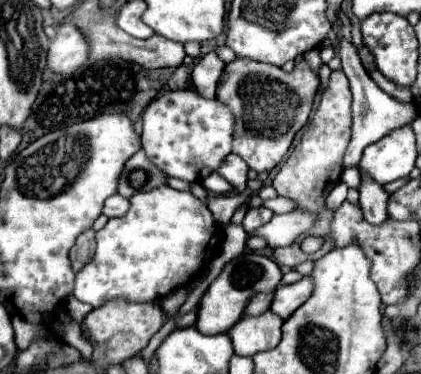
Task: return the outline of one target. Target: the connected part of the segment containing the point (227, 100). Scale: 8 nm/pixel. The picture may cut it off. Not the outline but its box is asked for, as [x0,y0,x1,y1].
[218,58,318,172]

